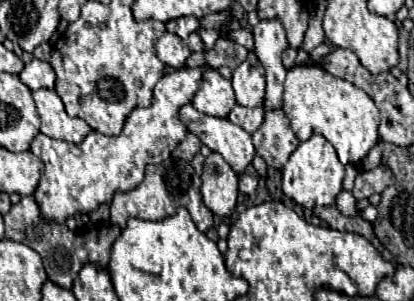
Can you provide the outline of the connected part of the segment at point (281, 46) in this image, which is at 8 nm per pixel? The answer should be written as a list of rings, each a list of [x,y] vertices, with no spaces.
[[[263,20],[253,28],[253,36],[255,52],[267,74],[267,96],[263,108],[279,110],[283,106],[283,82],[287,74],[287,68],[281,62],[281,56],[289,46],[285,28],[279,20]]]

